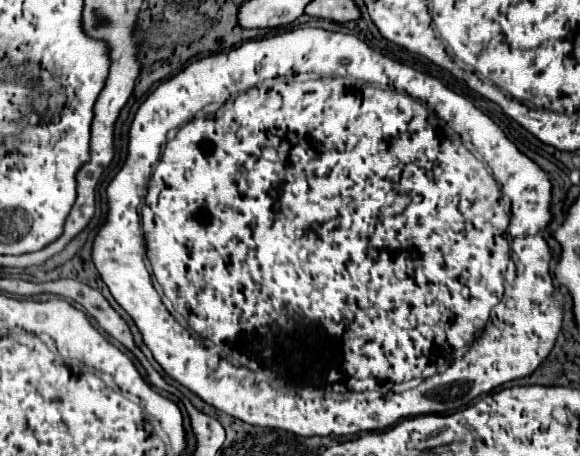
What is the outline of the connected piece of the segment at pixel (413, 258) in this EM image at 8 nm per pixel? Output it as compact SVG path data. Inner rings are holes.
M294 29L282 35L267 35L256 41L249 40L242 47L231 49L230 53L220 52L194 61L182 73L178 73L170 81L164 81L154 93L148 95L130 125L128 159L106 189L108 221L94 239L92 259L114 299L136 321L142 339L152 351L154 359L172 379L188 387L208 405L244 423L284 429L302 437L354 435L358 431L386 429L400 419L416 415L454 413L460 407L472 403L482 393L490 393L492 389L508 381L530 375L548 357L562 325L562 303L554 297L554 283L548 273L552 253L548 243L540 235L540 231L552 219L550 189L552 185L548 175L532 159L520 153L518 147L488 115L476 109L469 98L444 87L439 79L368 47L356 34L332 33L324 29ZM299 74L320 79L301 81ZM340 77L354 77L370 85L344 85ZM170 129L178 131L176 137L166 143ZM142 201L144 233L138 211ZM144 255L148 255L152 273L164 289L164 297L174 303L178 313L169 303L171 313L168 313L167 304L162 303L160 295L156 293L154 281L150 279L144 263ZM181 315L188 319L190 327L194 327L196 337L188 329L180 327L178 322L183 317Z

